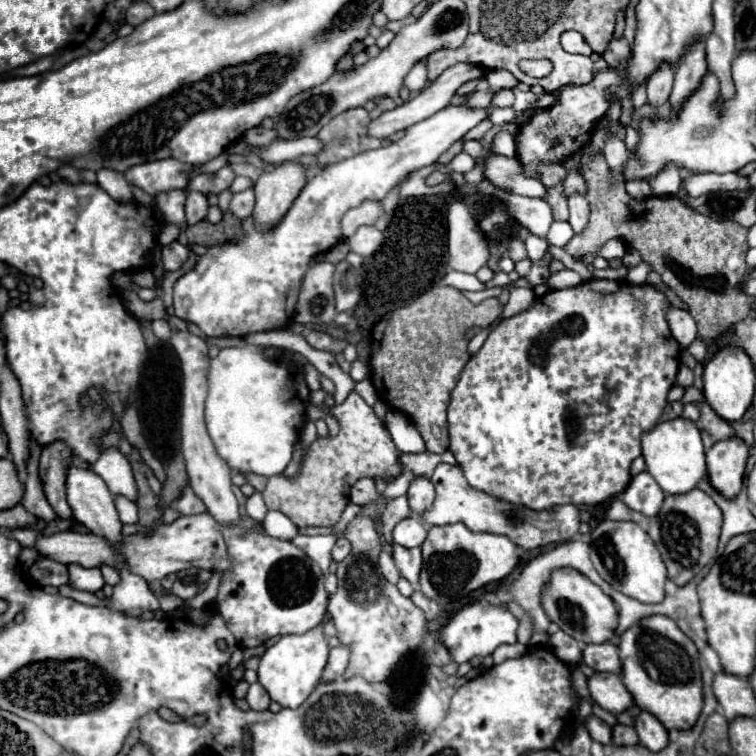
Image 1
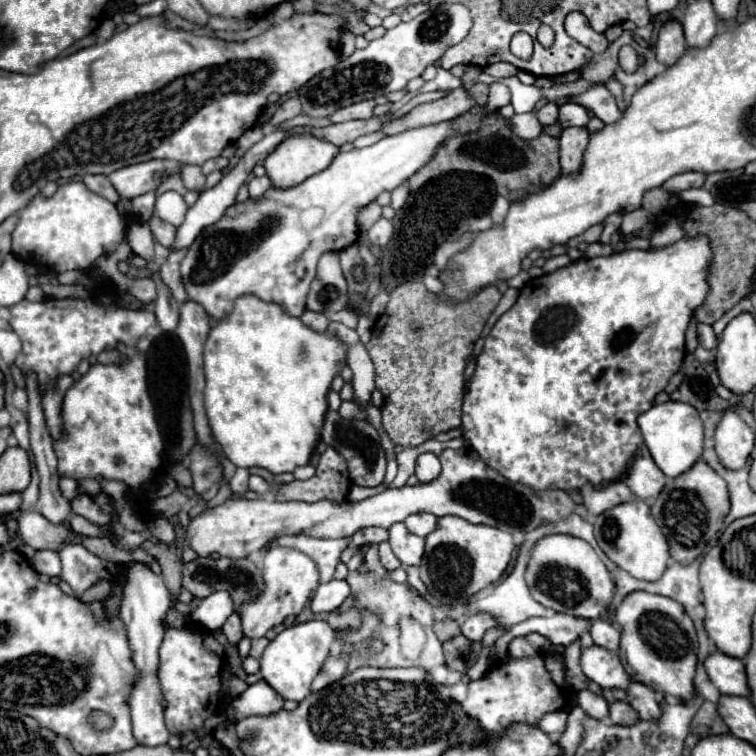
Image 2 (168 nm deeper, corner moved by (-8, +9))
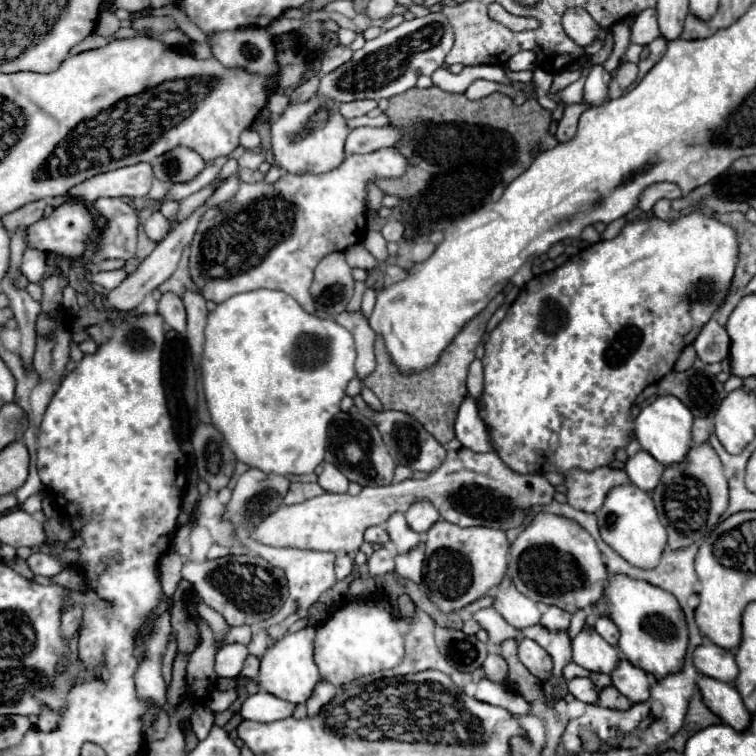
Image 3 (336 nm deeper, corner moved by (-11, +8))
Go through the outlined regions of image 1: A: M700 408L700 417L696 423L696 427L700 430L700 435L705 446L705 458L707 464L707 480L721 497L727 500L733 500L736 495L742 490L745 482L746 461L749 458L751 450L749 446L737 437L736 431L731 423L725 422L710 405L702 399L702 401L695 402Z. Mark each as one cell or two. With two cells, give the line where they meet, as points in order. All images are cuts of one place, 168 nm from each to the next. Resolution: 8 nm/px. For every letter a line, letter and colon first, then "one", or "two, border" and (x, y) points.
A: two, border (736, 437), (716, 441), (706, 450)

